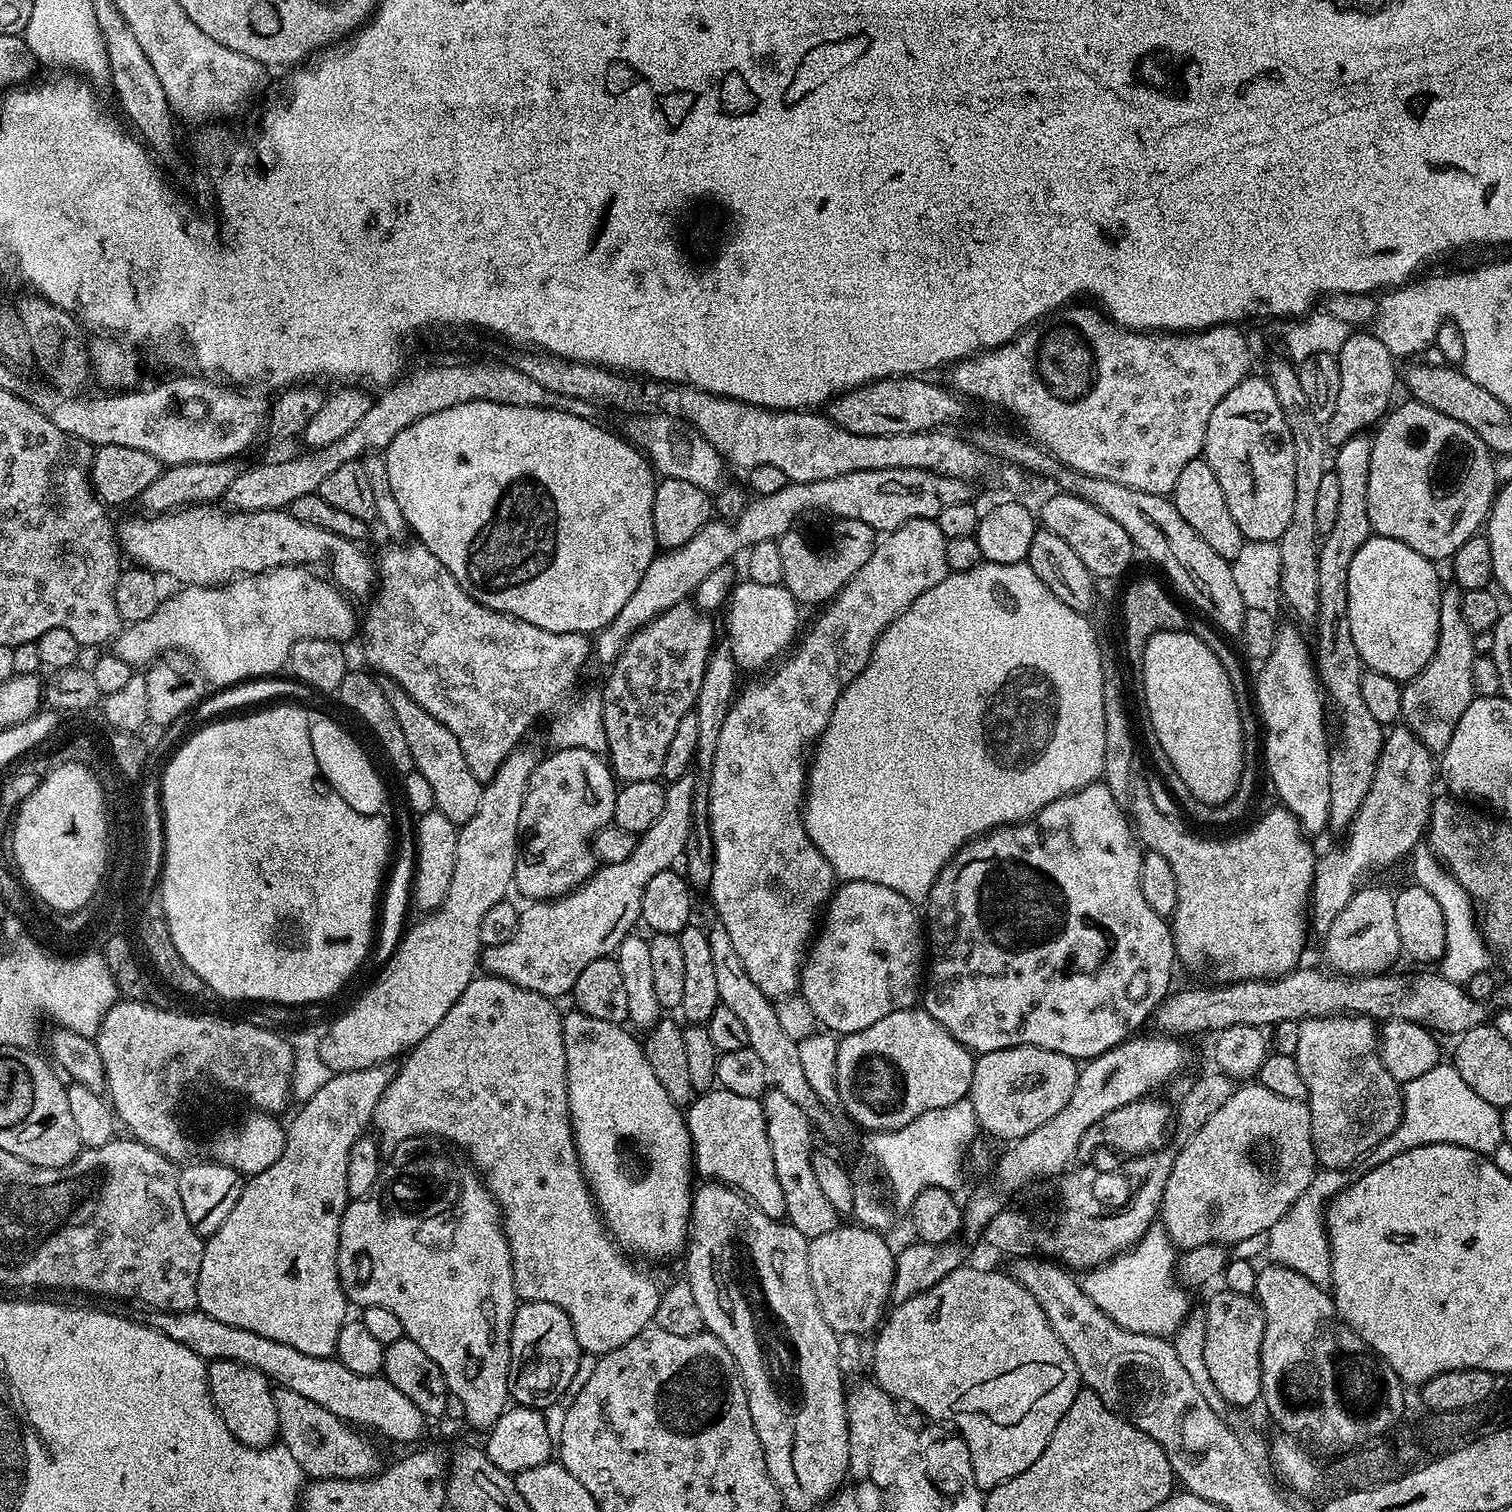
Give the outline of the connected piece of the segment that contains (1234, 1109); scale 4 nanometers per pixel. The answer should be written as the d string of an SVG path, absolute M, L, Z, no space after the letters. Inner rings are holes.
M1248 1082L1237 1087L1232 1096L1226 1098L1226 1103L1189 1140L1183 1141L1181 1148L1184 1149L1180 1153L1177 1151L1172 1161L1170 1178L1166 1182L1164 1201L1160 1204L1159 1214L1164 1229L1168 1231L1168 1237L1180 1250L1206 1246L1210 1242L1231 1246L1242 1242L1242 1238L1251 1238L1253 1234L1267 1233L1270 1226L1274 1226L1274 1222L1278 1222L1278 1218L1282 1218L1282 1214L1286 1214L1286 1210L1290 1210L1290 1206L1294 1206L1296 1199L1306 1190L1306 1186L1310 1186L1312 1177L1318 1171L1316 1151L1312 1149L1312 1115L1307 1103L1302 1100L1281 1098L1278 1094L1274 1094L1274 1090L1266 1090L1259 1082Z

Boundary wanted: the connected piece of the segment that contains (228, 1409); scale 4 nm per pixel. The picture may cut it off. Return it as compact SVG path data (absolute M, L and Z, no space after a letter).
M214 1360L207 1365L208 1393L226 1422L226 1430L248 1448L266 1448L277 1439L280 1431L278 1410L274 1410L273 1385L258 1370L233 1360Z

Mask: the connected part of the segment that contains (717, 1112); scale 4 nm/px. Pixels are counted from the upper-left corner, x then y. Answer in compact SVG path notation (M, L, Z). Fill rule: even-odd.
M719 1086L707 1092L699 1093L692 1103L687 1105L686 1119L688 1133L692 1139L692 1158L697 1173L704 1175L708 1182L719 1182L735 1188L737 1192L747 1196L762 1214L772 1220L783 1221L786 1217L786 1197L782 1194L782 1186L778 1182L778 1174L774 1174L774 1154L770 1154L770 1138L766 1134L766 1118L764 1105L754 1098L742 1098L742 1094L734 1094Z

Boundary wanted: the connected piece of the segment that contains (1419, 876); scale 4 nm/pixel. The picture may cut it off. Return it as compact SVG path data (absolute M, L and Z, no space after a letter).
M1421 842L1412 849L1411 860L1412 872L1416 875L1413 876L1415 883L1438 901L1438 906L1442 906L1442 918L1446 918L1446 950L1442 959L1438 961L1439 975L1454 984L1467 986L1474 974L1491 969L1494 964L1494 957L1485 944L1484 937L1480 935L1474 901L1468 895L1468 891L1448 873L1448 869L1441 865L1427 843Z

